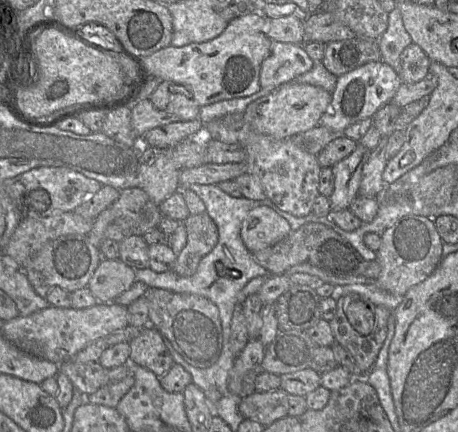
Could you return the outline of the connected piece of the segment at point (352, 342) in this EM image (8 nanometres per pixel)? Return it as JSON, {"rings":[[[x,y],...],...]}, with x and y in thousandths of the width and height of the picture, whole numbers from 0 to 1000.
{"rings":[[[777,678],[745,685],[736,694],[729,734],[716,743],[731,792],[753,806],[773,829],[784,870],[799,868],[814,850],[845,780],[847,741],[860,727],[838,708],[806,701],[817,725],[817,762],[793,778],[766,755],[755,731],[755,715],[764,701],[784,694],[786,688]]]}

